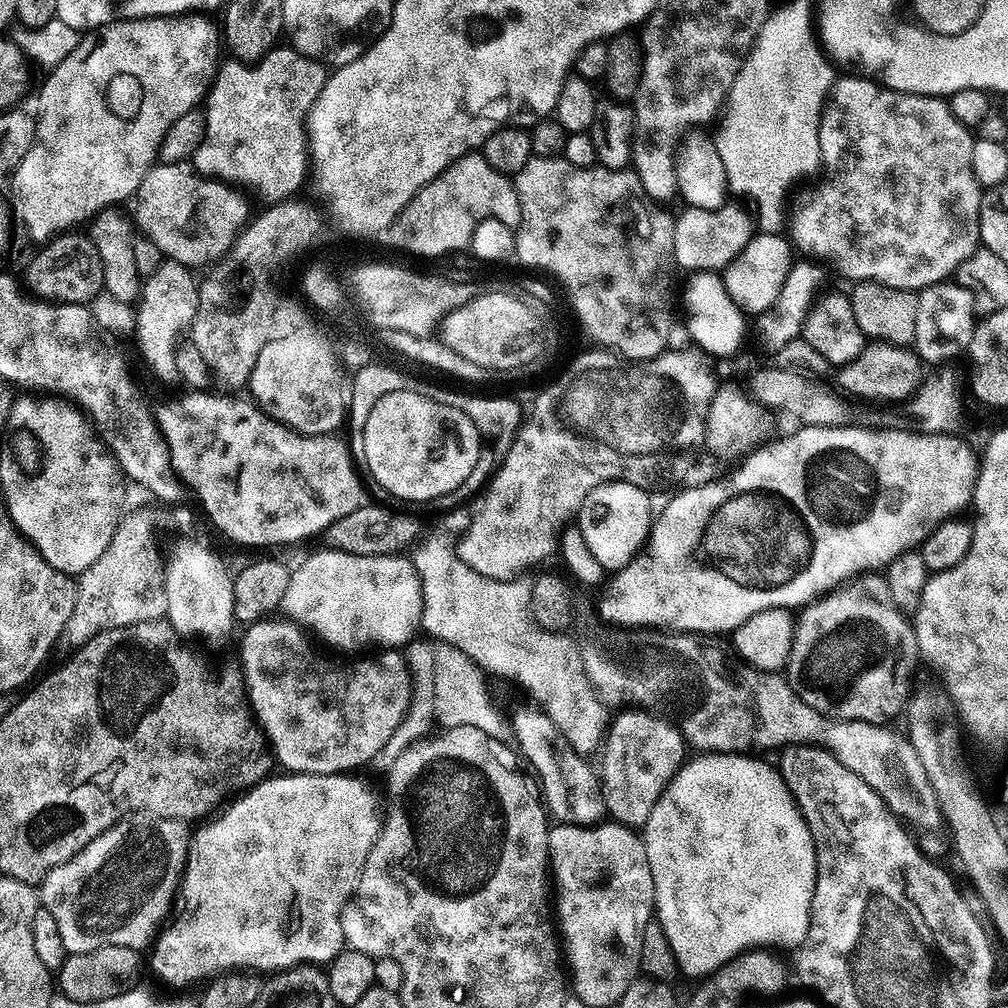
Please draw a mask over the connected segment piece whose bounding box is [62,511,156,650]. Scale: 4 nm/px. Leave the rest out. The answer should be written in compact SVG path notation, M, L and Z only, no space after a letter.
M125 511L121 515L114 530L114 538L110 538L110 546L106 546L102 558L98 558L98 562L94 562L94 566L86 569L75 581L74 610L70 614L70 622L66 622L62 637L63 643L69 644L69 649L79 648L81 644L85 644L94 634L102 630L125 628L131 624L142 624L146 620L153 619L152 567L156 564L156 542L153 536L155 530L155 526L152 525L152 516L148 512Z

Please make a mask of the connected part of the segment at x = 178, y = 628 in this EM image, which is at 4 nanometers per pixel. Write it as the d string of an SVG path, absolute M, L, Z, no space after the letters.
M180 540L172 548L168 556L168 565L164 568L164 612L166 623L176 631L177 636L189 638L197 636L208 644L220 644L232 632L232 624L236 620L234 614L234 576L227 572L222 565L208 552L187 548L184 541Z

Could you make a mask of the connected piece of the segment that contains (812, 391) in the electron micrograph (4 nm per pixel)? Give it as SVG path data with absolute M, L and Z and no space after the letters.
M769 366L769 368L758 369L749 378L746 388L751 398L769 413L779 414L778 412L785 412L790 419L797 420L795 423L800 426L838 428L845 423L845 397L835 387L829 386L827 388L826 385L827 383L811 380L808 376Z

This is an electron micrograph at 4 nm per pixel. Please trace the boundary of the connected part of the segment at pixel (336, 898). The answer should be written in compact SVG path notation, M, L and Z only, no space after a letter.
M298 772L276 775L269 775L253 784L252 787L243 789L235 798L229 799L215 815L205 819L197 827L201 827L197 832L191 833L188 841L188 860L184 863L184 875L181 876L179 887L176 889L174 915L161 927L156 939L150 945L152 972L162 983L176 988L172 990L188 990L184 988L190 987L191 984L201 983L200 985L203 985L221 974L235 973L237 970L247 970L252 974L257 974L256 972L275 974L285 972L288 968L298 968L301 964L327 966L346 947L340 911L355 892L356 883L360 881L362 866L380 833L382 827L380 800L374 793L364 789L363 782L356 777L359 776L356 774L335 772L327 776L326 774Z

